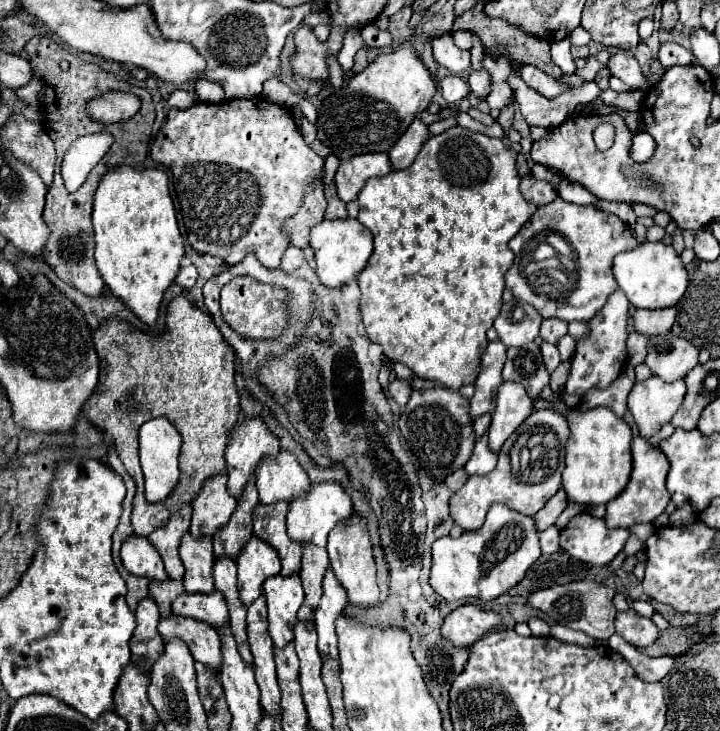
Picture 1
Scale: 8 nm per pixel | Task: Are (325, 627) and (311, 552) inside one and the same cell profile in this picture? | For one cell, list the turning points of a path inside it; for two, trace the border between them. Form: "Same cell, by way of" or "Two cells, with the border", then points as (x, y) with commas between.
Two cells, with the border (314, 621), (315, 608), (318, 606), (319, 600), (322, 596), (323, 578), (325, 577), (326, 571), (330, 567)

